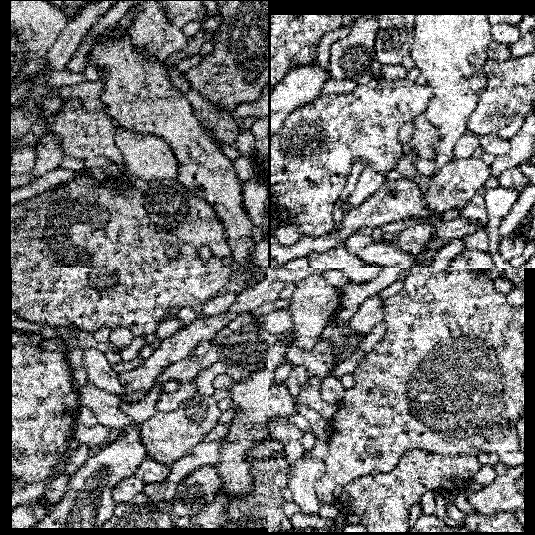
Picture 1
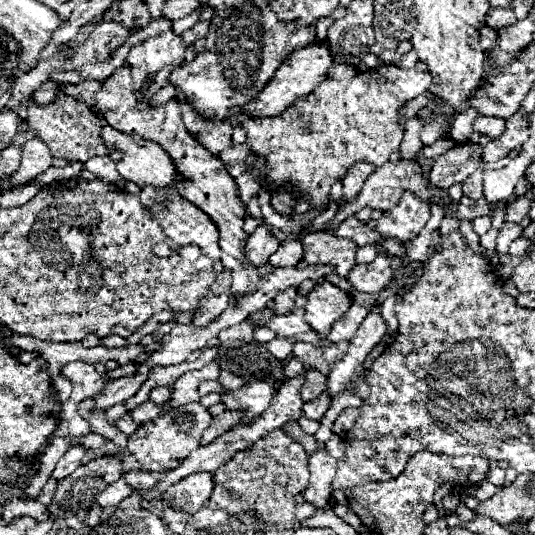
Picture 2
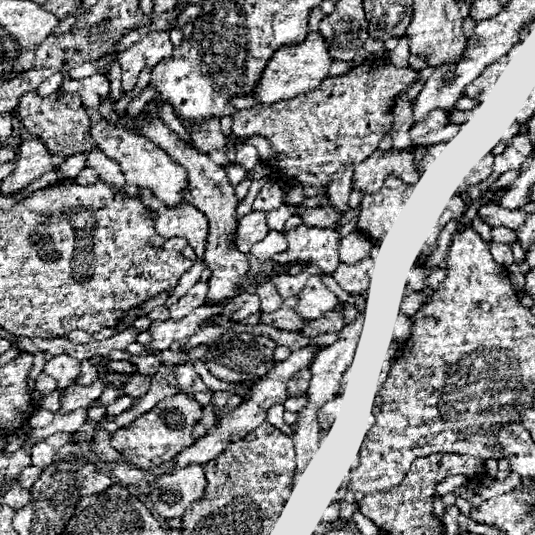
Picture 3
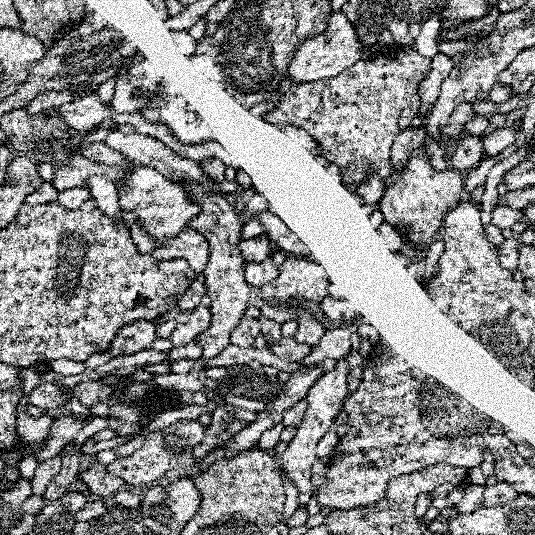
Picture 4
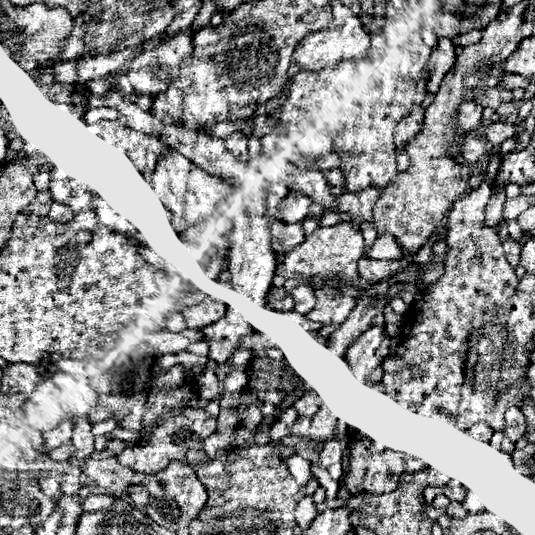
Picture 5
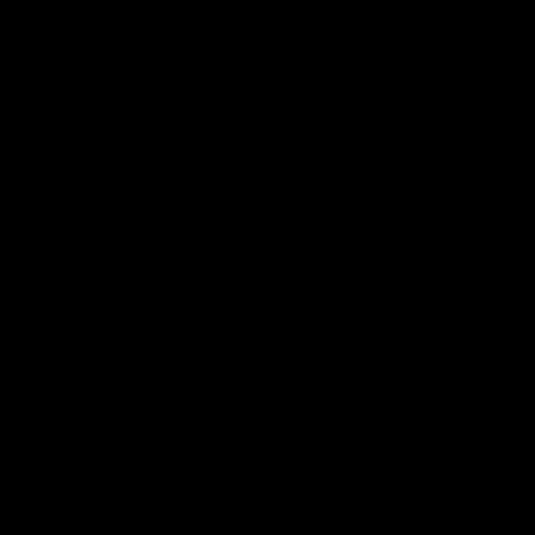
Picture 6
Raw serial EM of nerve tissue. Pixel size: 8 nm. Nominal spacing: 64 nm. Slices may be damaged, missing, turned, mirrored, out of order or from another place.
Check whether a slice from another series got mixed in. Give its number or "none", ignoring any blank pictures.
none

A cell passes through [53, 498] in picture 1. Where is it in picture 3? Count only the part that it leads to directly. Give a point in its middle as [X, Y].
[28, 478]

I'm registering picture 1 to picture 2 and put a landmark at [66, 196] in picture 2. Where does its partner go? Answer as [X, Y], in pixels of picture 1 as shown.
[76, 197]

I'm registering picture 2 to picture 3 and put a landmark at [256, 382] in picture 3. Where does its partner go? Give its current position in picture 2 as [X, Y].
[272, 391]

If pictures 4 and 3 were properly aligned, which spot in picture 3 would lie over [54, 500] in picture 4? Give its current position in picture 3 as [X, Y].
[53, 470]

